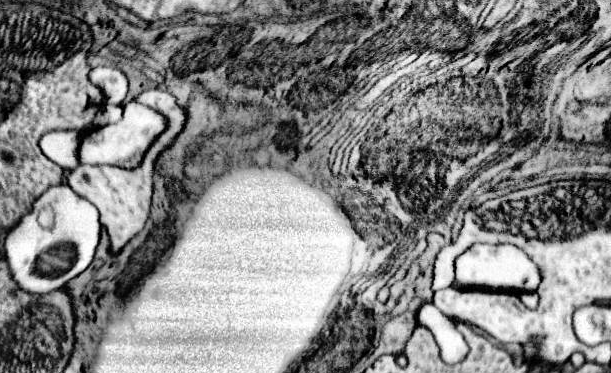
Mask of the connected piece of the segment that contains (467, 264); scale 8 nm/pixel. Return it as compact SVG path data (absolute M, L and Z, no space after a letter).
M473 245L463 255L455 259L455 283L463 287L483 287L483 289L503 289L505 277L529 277L527 291L535 291L541 275L535 263L513 245Z

